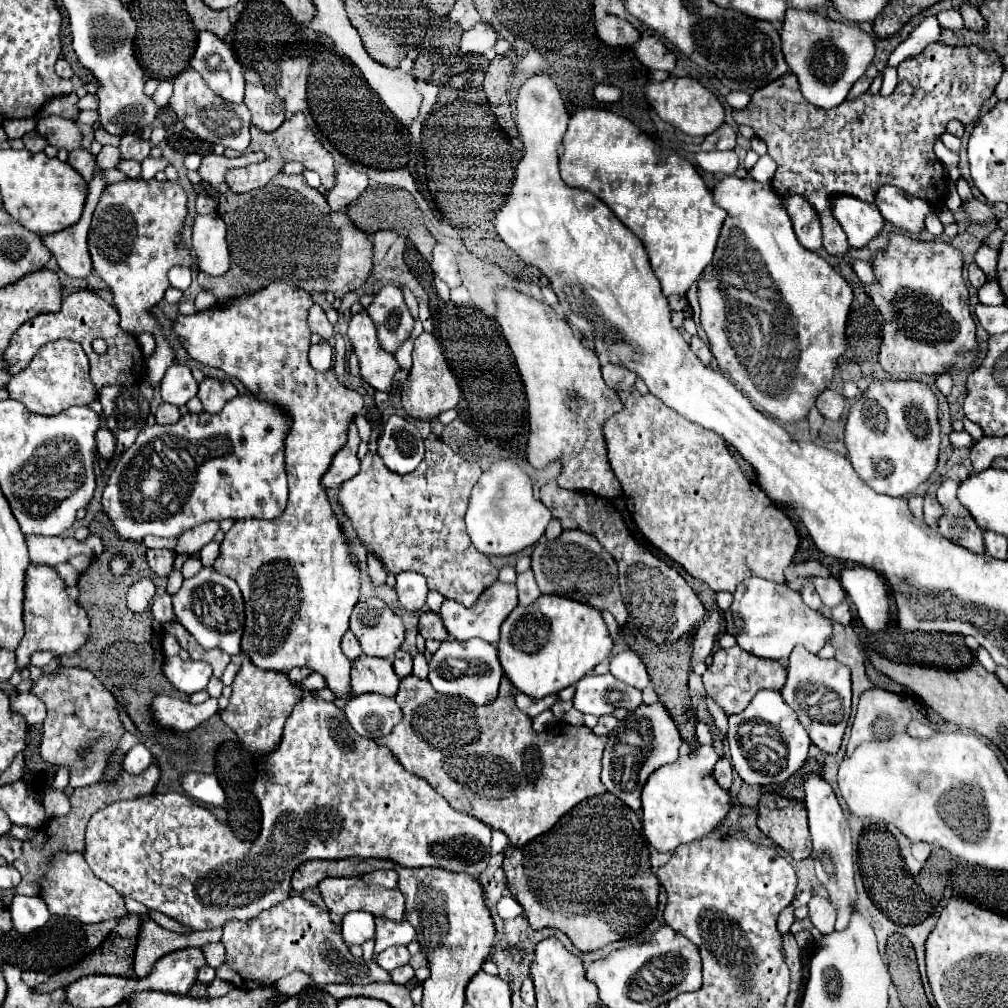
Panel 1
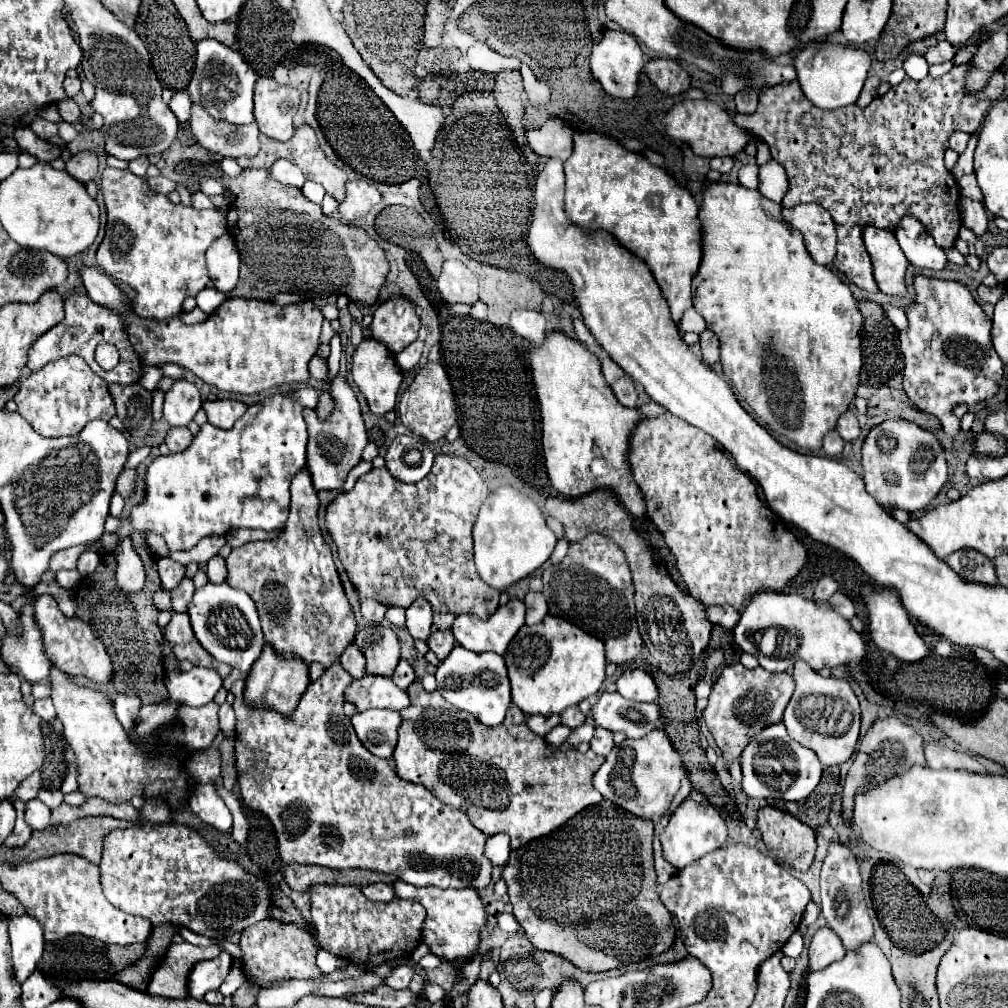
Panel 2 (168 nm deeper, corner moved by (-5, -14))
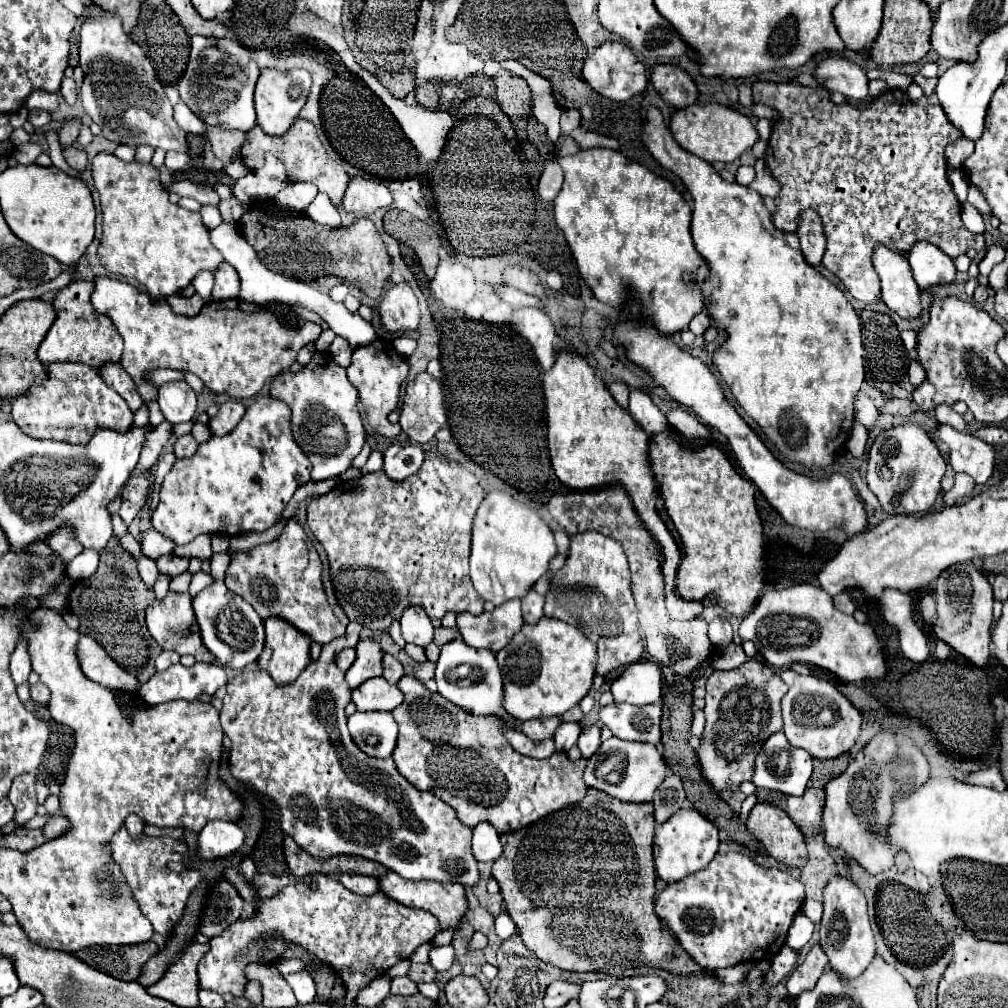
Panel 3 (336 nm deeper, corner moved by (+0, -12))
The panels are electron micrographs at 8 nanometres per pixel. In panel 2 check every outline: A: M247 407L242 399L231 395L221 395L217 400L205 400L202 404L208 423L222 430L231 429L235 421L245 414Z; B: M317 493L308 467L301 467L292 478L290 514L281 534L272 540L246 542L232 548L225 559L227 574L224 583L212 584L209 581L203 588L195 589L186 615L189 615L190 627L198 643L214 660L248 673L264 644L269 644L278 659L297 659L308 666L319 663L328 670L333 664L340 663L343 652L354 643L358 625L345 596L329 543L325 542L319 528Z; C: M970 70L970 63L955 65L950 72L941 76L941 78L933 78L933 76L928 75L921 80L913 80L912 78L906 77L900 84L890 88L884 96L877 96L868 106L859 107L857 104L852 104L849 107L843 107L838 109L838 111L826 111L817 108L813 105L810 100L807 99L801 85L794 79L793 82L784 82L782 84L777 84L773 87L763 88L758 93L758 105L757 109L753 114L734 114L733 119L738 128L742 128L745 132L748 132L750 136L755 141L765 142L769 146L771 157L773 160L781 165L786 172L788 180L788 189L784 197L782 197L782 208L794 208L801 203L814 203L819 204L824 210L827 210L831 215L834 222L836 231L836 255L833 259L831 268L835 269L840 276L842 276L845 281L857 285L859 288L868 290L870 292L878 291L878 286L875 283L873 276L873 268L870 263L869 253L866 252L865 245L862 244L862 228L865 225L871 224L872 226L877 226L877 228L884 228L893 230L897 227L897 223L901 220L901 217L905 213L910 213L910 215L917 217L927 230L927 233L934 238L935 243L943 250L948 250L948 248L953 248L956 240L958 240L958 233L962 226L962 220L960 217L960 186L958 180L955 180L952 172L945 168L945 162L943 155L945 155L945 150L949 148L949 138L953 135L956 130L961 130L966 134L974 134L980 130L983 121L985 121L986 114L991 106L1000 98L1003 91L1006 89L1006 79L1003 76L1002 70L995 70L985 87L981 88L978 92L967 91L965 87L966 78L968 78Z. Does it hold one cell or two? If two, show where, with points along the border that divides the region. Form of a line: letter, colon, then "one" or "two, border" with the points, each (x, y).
A: one
B: two, border (223, 583), (243, 590), (251, 598), (259, 617), (264, 643)
C: one

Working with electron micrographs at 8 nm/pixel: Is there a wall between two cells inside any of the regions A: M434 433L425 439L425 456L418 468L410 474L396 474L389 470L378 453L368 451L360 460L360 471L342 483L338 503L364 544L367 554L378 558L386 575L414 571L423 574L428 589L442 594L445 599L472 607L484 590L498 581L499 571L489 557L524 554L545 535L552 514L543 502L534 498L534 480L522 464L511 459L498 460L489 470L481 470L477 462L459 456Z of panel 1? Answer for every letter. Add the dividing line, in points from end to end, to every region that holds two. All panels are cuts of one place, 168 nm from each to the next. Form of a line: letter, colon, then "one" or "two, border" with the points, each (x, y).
A: two, border (483, 471), (470, 490), (464, 514), (464, 523), (473, 546), (488, 557)

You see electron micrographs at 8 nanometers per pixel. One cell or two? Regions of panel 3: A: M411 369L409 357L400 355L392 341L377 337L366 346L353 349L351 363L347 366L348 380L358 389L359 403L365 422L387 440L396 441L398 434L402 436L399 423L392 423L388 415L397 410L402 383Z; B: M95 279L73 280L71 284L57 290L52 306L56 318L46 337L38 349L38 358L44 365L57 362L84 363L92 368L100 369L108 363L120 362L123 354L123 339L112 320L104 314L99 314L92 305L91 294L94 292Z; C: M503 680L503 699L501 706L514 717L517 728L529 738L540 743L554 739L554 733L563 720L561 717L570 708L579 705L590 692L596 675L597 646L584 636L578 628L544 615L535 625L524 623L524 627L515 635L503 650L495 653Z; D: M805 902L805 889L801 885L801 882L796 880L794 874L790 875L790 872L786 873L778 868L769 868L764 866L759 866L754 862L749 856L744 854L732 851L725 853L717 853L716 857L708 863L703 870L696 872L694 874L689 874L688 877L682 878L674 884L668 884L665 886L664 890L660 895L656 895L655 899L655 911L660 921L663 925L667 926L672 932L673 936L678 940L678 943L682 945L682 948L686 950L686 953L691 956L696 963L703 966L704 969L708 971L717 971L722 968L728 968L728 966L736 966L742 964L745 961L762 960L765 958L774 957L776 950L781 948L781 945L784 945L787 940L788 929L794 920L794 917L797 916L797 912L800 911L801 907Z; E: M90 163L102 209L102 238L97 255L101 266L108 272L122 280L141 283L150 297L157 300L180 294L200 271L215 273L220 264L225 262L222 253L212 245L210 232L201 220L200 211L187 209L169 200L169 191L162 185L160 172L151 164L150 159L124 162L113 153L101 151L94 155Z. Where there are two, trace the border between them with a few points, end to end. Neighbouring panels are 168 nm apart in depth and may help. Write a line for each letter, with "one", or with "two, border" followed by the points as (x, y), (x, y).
A: one
B: one
C: two, border (560, 717), (533, 718), (518, 724)
D: one
E: one

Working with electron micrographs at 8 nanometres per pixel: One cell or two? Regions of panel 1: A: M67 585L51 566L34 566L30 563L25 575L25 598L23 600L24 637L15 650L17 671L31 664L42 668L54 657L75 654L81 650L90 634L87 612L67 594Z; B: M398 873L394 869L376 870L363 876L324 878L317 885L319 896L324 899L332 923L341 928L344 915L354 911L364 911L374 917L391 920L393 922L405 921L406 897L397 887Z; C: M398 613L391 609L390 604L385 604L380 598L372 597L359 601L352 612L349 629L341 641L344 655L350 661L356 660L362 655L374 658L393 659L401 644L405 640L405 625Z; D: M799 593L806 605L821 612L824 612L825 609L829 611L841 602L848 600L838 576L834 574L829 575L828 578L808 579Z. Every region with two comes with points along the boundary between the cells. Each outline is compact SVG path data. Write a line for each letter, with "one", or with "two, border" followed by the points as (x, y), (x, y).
A: two, border (54, 656), (46, 650), (37, 650), (29, 657), (29, 663)
B: two, border (360, 877), (367, 883), (376, 883), (388, 888), (397, 887)
C: two, border (349, 628), (359, 641), (363, 654)
D: two, border (811, 579), (817, 594), (824, 609)

